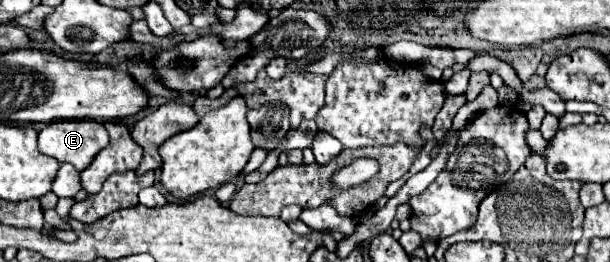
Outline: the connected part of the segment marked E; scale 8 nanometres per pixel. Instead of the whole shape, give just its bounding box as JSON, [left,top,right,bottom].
[39,120,109,172]

